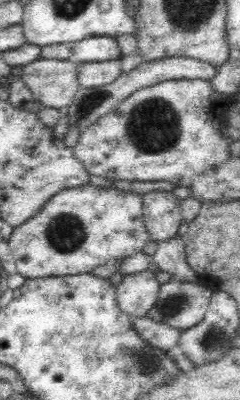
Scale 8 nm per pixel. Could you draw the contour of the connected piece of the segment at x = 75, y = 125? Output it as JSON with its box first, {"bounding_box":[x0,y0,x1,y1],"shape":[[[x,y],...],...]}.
{"bounding_box":[66,56,218,134],"shape":[[[164,56],[157,60],[138,61],[136,67],[129,72],[123,73],[114,83],[100,87],[79,87],[78,93],[74,96],[72,103],[66,106],[66,127],[68,131],[75,129],[79,134],[92,127],[100,117],[116,111],[116,107],[130,95],[142,87],[154,85],[168,79],[210,79],[216,72],[218,66],[202,63],[197,59],[190,59],[184,56]]]}

